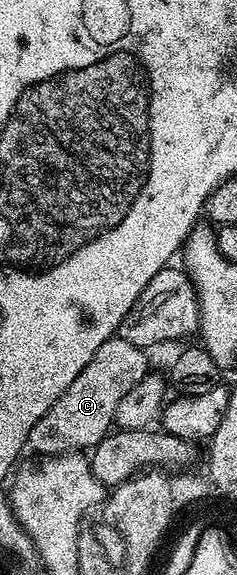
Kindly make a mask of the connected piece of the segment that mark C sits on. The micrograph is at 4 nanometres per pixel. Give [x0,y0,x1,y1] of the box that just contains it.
[28,336,150,456]

